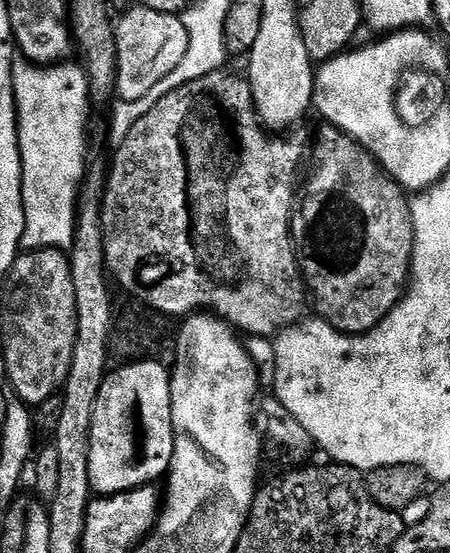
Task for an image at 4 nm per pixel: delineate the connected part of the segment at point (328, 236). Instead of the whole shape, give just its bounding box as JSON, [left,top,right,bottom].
[290,127,412,333]

